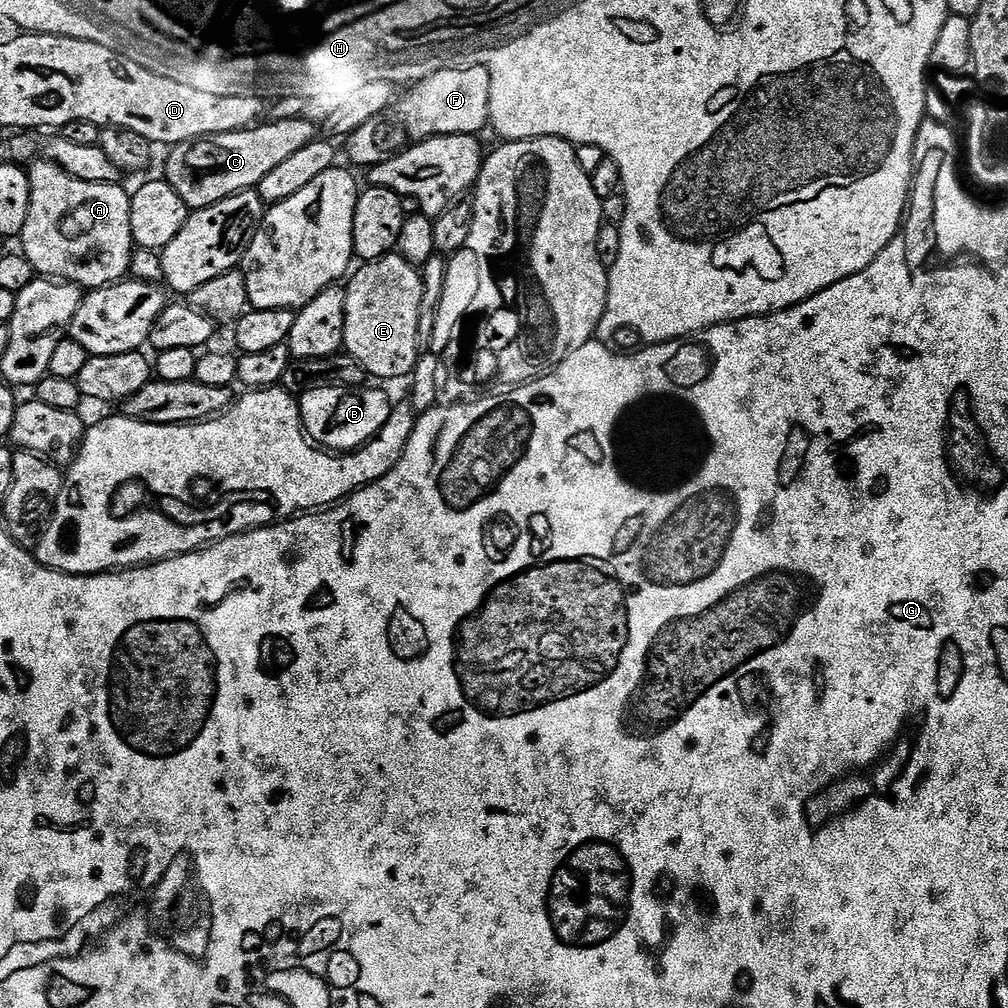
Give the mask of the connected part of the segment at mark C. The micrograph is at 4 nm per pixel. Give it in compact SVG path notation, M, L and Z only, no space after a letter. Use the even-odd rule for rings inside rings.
M299 118L295 120L273 120L257 123L251 128L243 128L237 132L227 132L226 134L210 134L209 136L199 136L193 140L187 140L181 144L171 145L167 149L168 161L164 164L163 179L186 202L189 210L214 206L214 202L222 202L239 192L247 192L255 189L270 174L270 170L276 169L281 162L286 162L286 158L291 158L302 146L306 146L310 141L317 139L318 128L315 123Z

